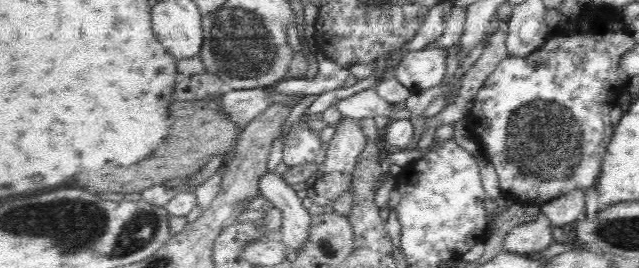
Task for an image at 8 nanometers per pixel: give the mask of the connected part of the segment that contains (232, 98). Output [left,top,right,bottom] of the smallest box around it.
[224,87,307,125]

